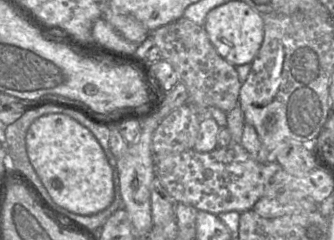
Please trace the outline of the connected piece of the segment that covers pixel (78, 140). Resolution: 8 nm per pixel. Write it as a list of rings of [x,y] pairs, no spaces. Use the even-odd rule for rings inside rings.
[[[45,114],[26,133],[30,163],[53,201],[78,215],[94,215],[114,200],[113,170],[98,140],[89,129],[68,115]]]

